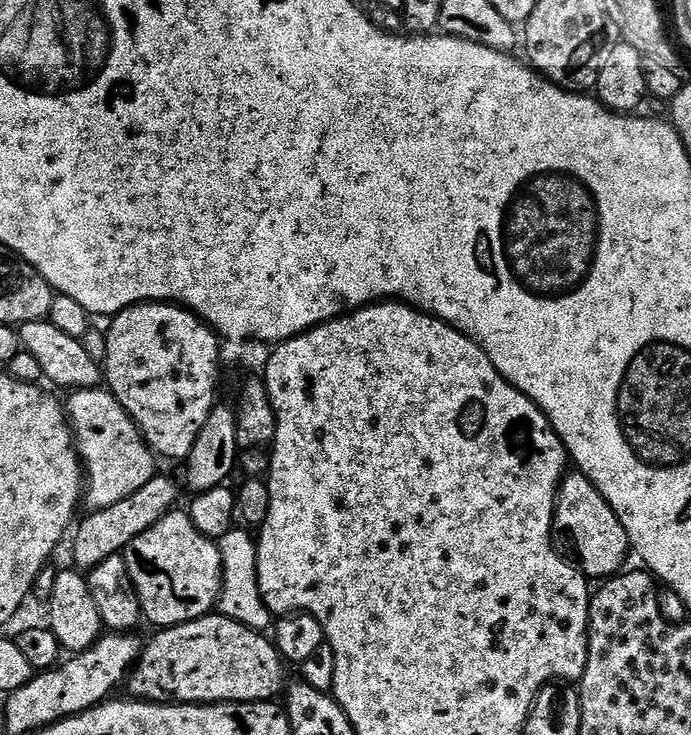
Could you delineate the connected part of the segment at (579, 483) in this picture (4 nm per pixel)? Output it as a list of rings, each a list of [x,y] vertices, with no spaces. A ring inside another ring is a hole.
[[[579,474],[565,475],[558,488],[558,499],[556,502],[555,527],[560,528],[572,539],[576,547],[578,567],[585,576],[589,578],[611,578],[625,567],[624,559],[630,556],[630,545],[628,535],[618,522],[614,510],[598,494],[598,490],[585,476]],[[621,567],[621,568],[620,568]]]

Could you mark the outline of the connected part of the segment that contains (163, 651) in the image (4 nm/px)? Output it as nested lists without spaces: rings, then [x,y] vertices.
[[[209,614],[201,618],[201,620],[191,620],[185,624],[177,624],[174,628],[166,628],[155,633],[157,636],[153,638],[149,644],[140,653],[140,659],[136,661],[127,681],[126,688],[129,688],[131,695],[137,700],[145,702],[155,702],[158,704],[258,704],[261,702],[272,702],[277,699],[276,695],[283,693],[286,688],[284,684],[284,668],[285,661],[282,659],[280,651],[276,648],[275,643],[267,635],[261,634],[259,631],[253,631],[245,625],[232,620],[223,614]]]

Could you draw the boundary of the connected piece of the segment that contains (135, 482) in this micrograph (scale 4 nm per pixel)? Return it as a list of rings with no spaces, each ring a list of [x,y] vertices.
[[[89,386],[73,393],[73,396],[66,400],[66,415],[70,421],[83,471],[86,473],[86,504],[88,500],[90,506],[88,508],[92,510],[108,508],[122,502],[142,486],[146,486],[146,482],[150,482],[152,477],[157,475],[158,460],[152,449],[148,447],[148,443],[144,441],[144,437],[140,435],[135,422],[128,417],[126,409],[116,401],[111,392],[107,390],[99,392],[96,386]]]

